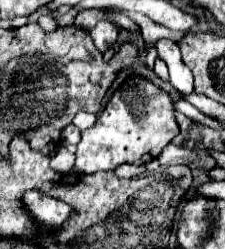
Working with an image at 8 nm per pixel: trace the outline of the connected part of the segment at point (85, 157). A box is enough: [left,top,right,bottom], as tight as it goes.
[75,74,179,174]

